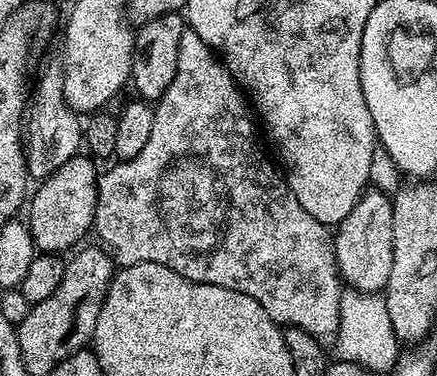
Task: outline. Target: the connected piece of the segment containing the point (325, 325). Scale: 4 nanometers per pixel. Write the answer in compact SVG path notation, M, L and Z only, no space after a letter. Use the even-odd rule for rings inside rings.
M190 27L184 28L181 35L181 51L177 55L177 75L173 75L173 83L169 83L165 95L159 98L155 105L155 122L153 131L149 135L149 143L145 143L145 148L136 157L120 160L115 163L119 165L113 166L104 177L102 174L98 178L99 194L95 204L94 232L96 234L99 232L100 239L104 241L100 242L108 250L115 251L119 245L119 209L135 209L128 215L127 222L123 225L123 253L131 260L131 263L146 263L151 267L164 265L177 271L177 275L185 275L185 279L190 281L225 287L229 291L241 291L241 295L249 295L253 299L257 299L257 303L261 303L261 307L265 307L265 311L269 311L269 315L279 326L298 327L309 331L309 335L313 335L318 341L330 342L339 331L341 299L344 295L344 290L339 289L341 276L336 268L335 239L332 230L317 219L313 219L313 215L309 215L309 211L305 211L305 207L301 207L301 203L297 203L297 195L293 195L293 191L287 186L286 176L280 172L274 160L271 162L263 154L263 149L259 146L259 137L255 134L256 118L253 113L253 118L251 118L250 112L252 113L252 110L249 108L248 98L239 88L239 84L236 83L231 72L227 70L220 54L216 53L214 49L210 49L205 43L205 39L201 39L201 35L194 33ZM207 161L213 161L217 167L243 167L243 175L237 181L233 181L231 185L227 185L227 189L231 189L231 191L225 191L225 193L233 193L233 197L217 197L219 193L215 189L207 189L205 183L199 183L203 165L211 165Z

